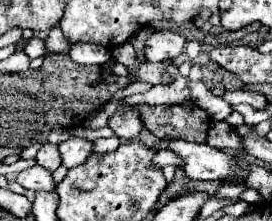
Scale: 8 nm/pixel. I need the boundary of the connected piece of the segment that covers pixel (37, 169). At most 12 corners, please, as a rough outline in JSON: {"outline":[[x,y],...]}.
{"outline":[[41,165],[21,171],[17,183],[31,191],[53,191],[51,171]]}

